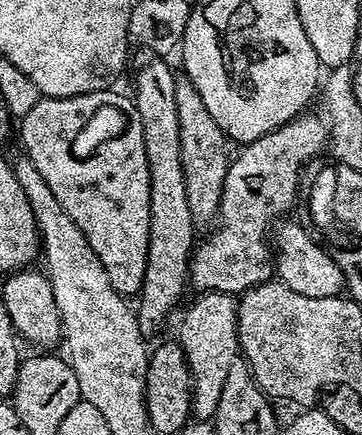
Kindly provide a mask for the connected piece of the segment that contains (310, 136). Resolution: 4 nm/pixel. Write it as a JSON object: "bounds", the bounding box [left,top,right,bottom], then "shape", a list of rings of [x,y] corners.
{"bounds":[188,113,327,296],"shape":[[[302,113],[290,123],[276,127],[271,133],[259,137],[253,143],[246,143],[240,148],[236,156],[232,156],[229,168],[223,181],[221,204],[217,210],[217,218],[213,232],[205,240],[194,246],[189,265],[188,282],[194,292],[226,291],[227,294],[236,296],[243,291],[260,283],[270,282],[274,278],[274,260],[271,258],[271,247],[265,244],[265,234],[269,231],[269,219],[289,211],[297,199],[297,170],[301,163],[313,159],[321,150],[327,147],[327,127],[320,118],[317,119],[310,113]]]}

